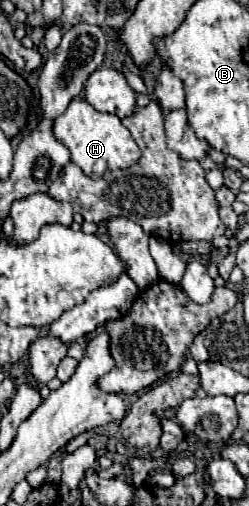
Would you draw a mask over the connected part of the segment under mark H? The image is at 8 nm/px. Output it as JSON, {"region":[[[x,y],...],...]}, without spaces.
{"region":[[[75,97],[67,111],[57,117],[53,127],[57,139],[71,151],[71,161],[77,163],[89,177],[102,177],[107,171],[125,169],[141,157],[131,133],[121,125],[121,119],[111,113],[95,111],[85,99]]]}

